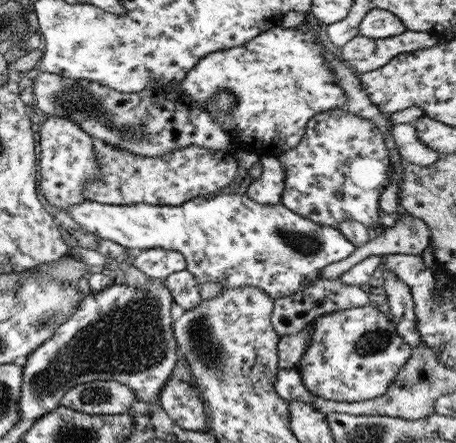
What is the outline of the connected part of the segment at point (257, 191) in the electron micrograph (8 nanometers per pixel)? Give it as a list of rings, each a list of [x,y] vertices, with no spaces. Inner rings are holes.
[[[274,156],[261,157],[260,163],[263,173],[253,181],[245,194],[258,204],[278,204],[285,185],[284,169]]]

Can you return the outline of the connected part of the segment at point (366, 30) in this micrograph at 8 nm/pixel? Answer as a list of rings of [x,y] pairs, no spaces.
[[[378,7],[370,9],[361,20],[359,34],[371,39],[383,39],[406,31],[401,20],[389,10]]]

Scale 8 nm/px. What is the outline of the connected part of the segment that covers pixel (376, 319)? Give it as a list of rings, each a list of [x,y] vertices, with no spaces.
[[[362,306],[318,316],[304,356],[294,368],[304,386],[331,401],[355,403],[384,396],[411,358],[412,348],[396,331],[396,325],[376,306]]]

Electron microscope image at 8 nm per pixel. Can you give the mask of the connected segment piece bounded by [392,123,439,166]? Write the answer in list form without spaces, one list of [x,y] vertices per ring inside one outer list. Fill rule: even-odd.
[[[395,124],[392,126],[394,142],[401,160],[418,166],[428,166],[439,159],[439,154],[420,142],[415,126],[411,124]]]

